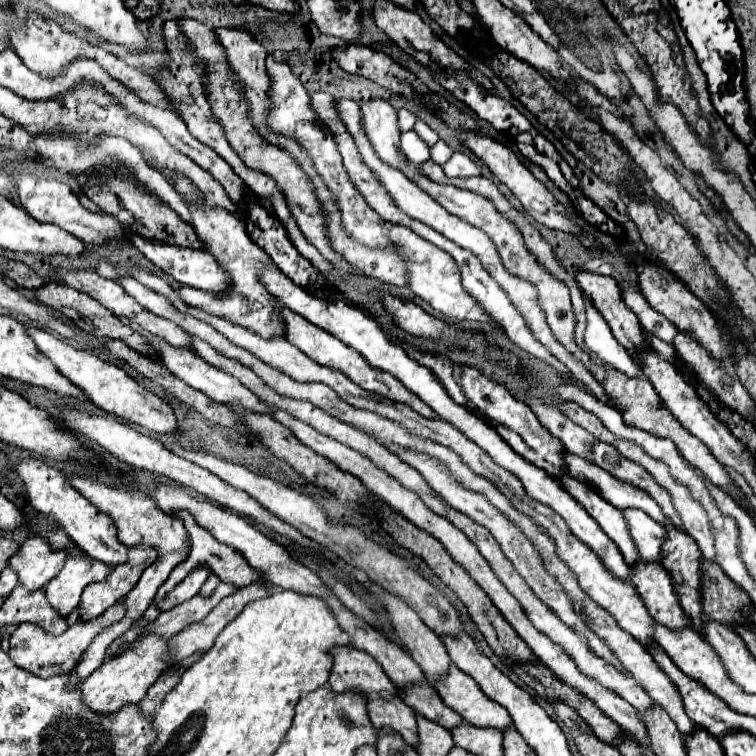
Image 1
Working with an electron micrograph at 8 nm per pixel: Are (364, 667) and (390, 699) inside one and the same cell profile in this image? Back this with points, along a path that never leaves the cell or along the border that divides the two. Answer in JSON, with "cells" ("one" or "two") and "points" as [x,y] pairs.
{"cells":"one","points":[[389,692]]}

